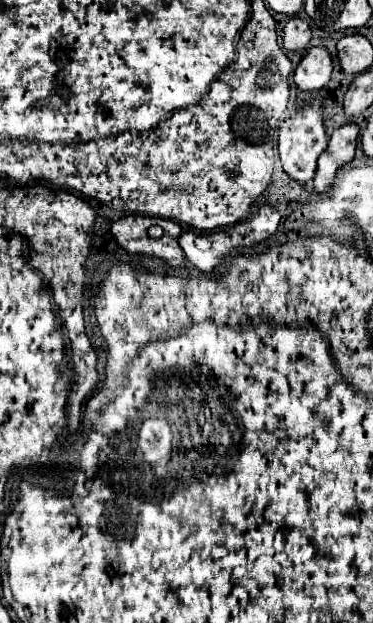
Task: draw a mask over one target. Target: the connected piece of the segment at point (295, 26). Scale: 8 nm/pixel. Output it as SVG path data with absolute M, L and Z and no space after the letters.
M291 17L287 21L287 25L283 27L283 47L287 51L303 53L307 49L307 45L309 45L309 39L311 39L309 23L299 19L299 17Z

